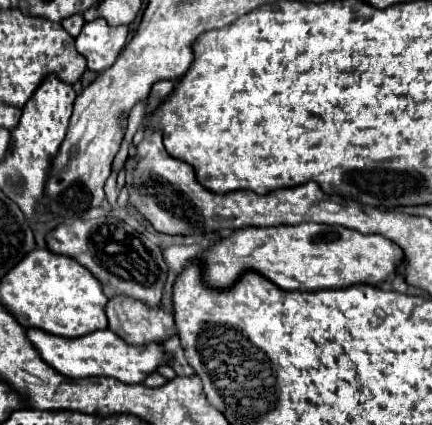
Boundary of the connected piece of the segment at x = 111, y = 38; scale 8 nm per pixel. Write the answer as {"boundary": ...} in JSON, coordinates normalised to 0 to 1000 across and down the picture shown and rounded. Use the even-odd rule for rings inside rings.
{"boundary":[[[213,47],[194,56],[194,71],[176,89],[176,118],[204,141],[204,165],[241,169],[255,160],[278,118],[292,104],[296,66],[292,61],[250,61],[241,47]]]}

